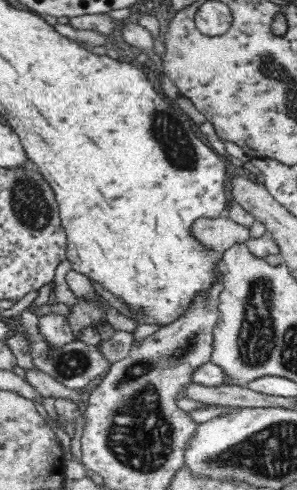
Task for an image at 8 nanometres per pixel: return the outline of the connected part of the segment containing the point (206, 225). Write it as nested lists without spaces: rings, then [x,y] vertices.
[[[225,215],[214,219],[200,218],[193,223],[192,233],[199,242],[219,253],[234,244],[246,244],[252,238],[249,226],[237,224]]]

